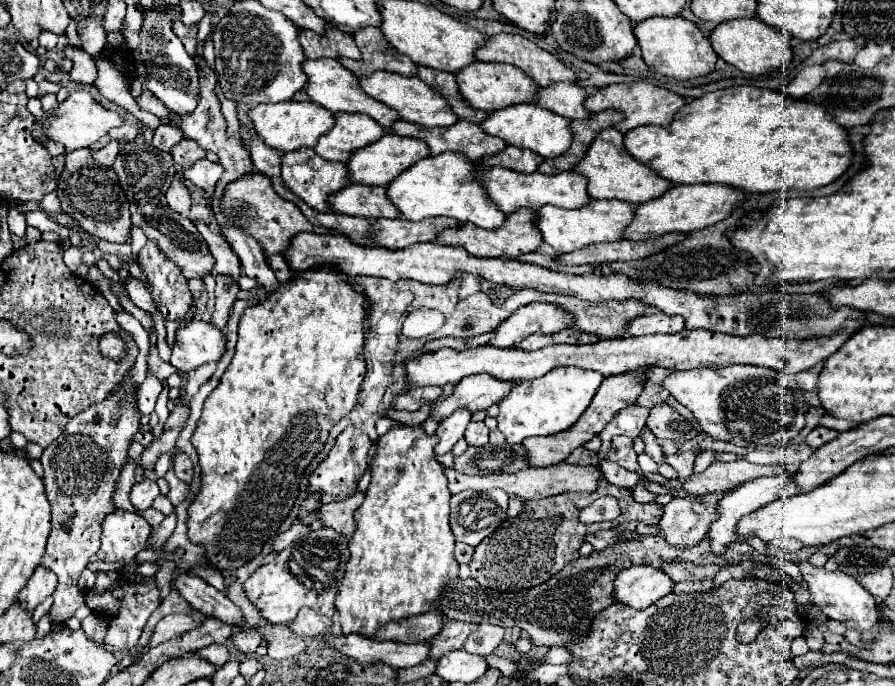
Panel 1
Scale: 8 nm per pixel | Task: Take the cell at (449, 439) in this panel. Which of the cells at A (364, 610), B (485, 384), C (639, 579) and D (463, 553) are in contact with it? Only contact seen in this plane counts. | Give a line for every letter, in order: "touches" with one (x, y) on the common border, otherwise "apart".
A: touches (436, 443)
B: touches (455, 410)
C: apart
D: apart

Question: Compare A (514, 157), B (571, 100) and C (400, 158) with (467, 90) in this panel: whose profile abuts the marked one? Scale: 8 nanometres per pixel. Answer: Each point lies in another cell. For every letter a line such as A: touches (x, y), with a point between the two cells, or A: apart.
A: apart
B: touches (537, 94)
C: apart

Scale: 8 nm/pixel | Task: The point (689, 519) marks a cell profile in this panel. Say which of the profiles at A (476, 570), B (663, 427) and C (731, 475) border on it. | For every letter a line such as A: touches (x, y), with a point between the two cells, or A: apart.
A: touches (661, 515)
B: apart
C: touches (708, 493)

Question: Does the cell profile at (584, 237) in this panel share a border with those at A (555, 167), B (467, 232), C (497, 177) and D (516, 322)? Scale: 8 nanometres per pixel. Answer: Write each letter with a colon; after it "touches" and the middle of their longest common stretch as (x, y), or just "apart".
A: apart
B: touches (538, 225)
C: touches (563, 207)
D: apart

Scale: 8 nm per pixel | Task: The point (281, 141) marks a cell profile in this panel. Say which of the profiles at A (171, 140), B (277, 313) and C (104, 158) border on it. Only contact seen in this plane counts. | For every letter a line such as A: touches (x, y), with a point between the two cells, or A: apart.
A: apart
B: apart
C: apart

